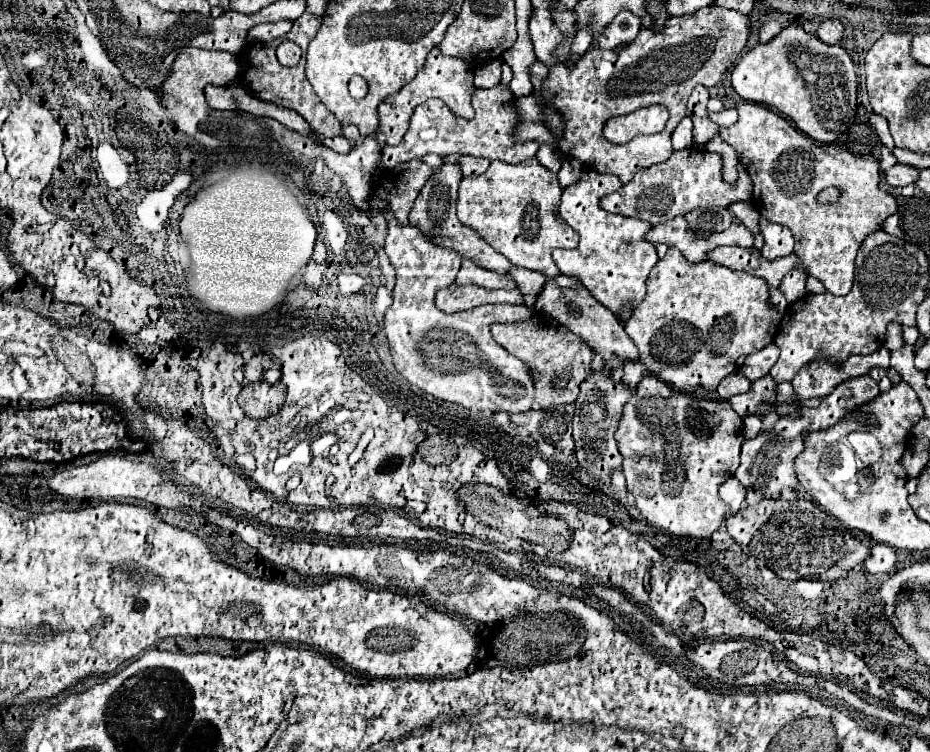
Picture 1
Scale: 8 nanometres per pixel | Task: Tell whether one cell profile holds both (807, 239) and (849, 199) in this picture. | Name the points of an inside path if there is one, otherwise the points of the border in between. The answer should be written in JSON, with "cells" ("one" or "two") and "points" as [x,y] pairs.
{"cells":"one","points":[[824,222],[830,217]]}

